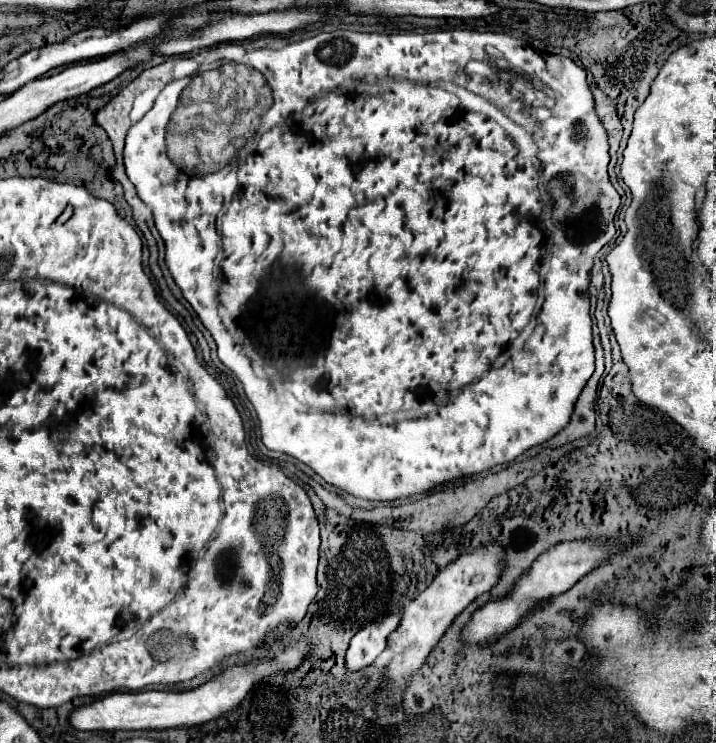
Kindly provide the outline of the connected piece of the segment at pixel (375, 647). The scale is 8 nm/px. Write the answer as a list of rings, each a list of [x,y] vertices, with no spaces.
[[[400,613],[392,617],[384,617],[384,621],[376,621],[372,625],[366,625],[360,629],[346,651],[346,669],[348,671],[360,671],[368,667],[384,649],[386,649],[386,637],[396,629],[396,623],[400,621]]]

